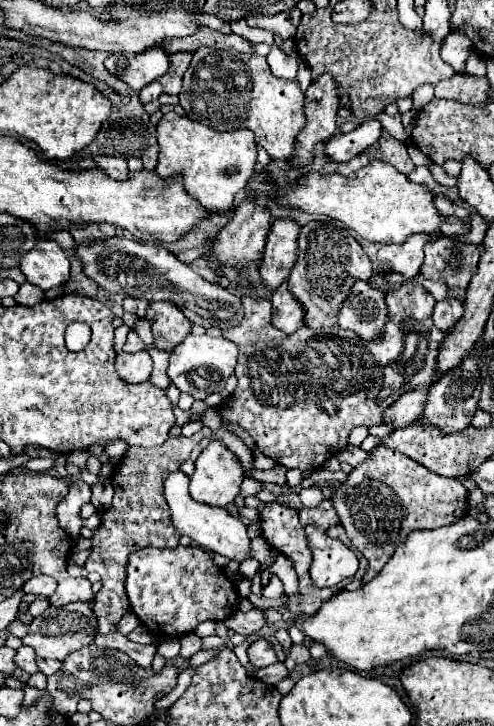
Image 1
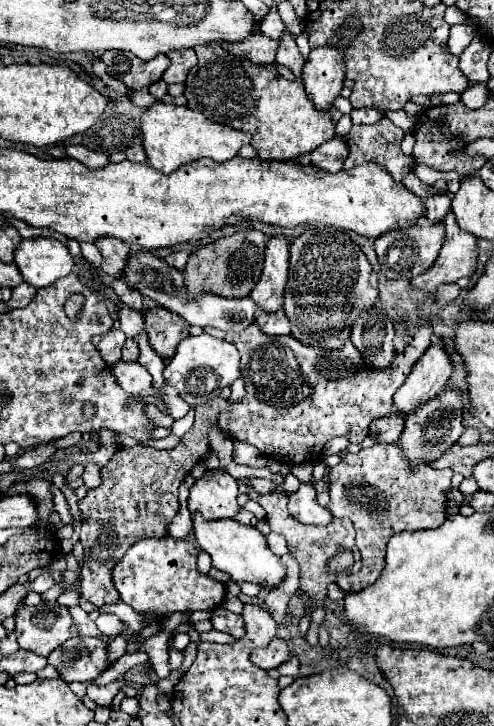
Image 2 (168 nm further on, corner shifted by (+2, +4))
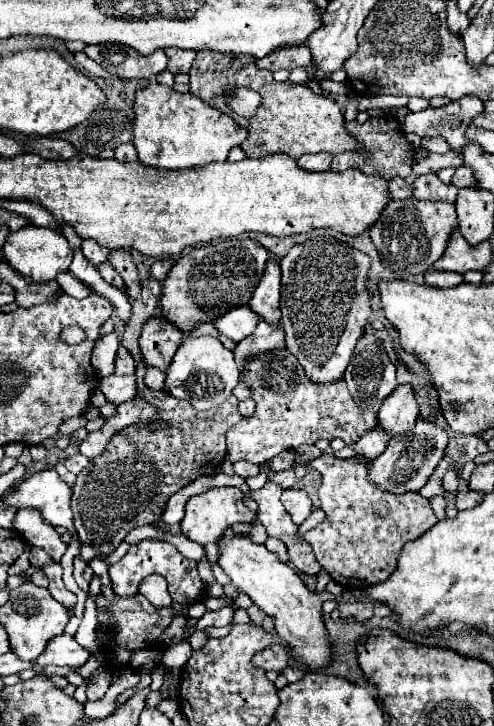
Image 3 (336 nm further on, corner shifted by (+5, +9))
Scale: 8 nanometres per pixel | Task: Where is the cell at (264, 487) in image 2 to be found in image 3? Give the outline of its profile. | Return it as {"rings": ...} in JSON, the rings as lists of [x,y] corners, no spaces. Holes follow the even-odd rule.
{"rings":[[[286,470],[286,472],[272,472],[268,480],[274,482],[274,484],[278,484],[280,488],[292,488],[292,486],[296,486],[294,470]]]}

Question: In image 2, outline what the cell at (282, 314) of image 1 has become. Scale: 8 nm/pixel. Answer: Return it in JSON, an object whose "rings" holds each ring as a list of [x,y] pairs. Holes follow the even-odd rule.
{"rings":[[[277,311],[277,313],[259,313],[257,319],[255,319],[255,325],[259,325],[259,329],[263,333],[267,333],[269,337],[289,335],[289,321],[287,321],[283,311]]]}

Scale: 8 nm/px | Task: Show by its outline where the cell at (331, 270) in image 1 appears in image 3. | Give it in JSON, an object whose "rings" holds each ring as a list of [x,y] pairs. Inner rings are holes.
{"rings":[[[316,236],[302,244],[292,246],[288,254],[280,260],[280,268],[282,268],[280,310],[282,310],[282,326],[286,332],[286,348],[298,358],[308,378],[320,384],[330,384],[332,380],[342,378],[354,352],[354,346],[372,314],[370,308],[372,294],[366,286],[370,274],[370,258],[346,242],[340,242],[330,236]]]}

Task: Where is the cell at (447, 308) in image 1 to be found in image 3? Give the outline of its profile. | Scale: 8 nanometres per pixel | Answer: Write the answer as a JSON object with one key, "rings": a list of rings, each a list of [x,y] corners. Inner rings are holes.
{"rings":[[[428,270],[426,274],[426,284],[436,286],[436,288],[454,288],[462,284],[462,274],[458,272],[432,272]]]}

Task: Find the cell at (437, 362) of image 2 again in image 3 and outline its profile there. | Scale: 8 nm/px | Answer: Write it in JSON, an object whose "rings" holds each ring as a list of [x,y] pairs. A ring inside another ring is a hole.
{"rings":[[[396,386],[392,396],[388,396],[378,412],[380,426],[390,434],[406,434],[418,420],[420,406],[416,402],[416,392],[410,386]]]}

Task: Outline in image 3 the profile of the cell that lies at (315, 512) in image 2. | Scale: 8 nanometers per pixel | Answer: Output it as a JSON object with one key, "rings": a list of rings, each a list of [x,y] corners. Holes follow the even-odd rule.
{"rings":[[[290,488],[282,492],[282,504],[288,510],[288,514],[292,516],[292,520],[304,520],[310,516],[312,512],[312,500],[308,498],[308,494],[300,488]]]}

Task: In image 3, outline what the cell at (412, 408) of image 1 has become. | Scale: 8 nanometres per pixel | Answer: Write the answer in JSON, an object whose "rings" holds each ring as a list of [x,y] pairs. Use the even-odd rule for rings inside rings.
{"rings":[[[376,426],[368,430],[364,436],[360,436],[360,440],[354,444],[354,450],[356,454],[362,454],[368,460],[374,460],[384,452],[384,448],[388,446],[388,440],[390,440],[390,434],[384,428]]]}

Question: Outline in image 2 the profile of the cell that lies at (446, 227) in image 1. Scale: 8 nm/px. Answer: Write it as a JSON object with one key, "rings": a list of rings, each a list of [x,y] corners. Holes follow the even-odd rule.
{"rings":[[[445,193],[431,195],[423,201],[425,205],[425,217],[429,221],[441,221],[451,211],[451,199]]]}

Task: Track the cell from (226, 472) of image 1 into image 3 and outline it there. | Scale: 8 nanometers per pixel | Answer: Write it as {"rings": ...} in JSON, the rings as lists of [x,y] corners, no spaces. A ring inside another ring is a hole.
{"rings":[[[222,486],[222,488],[210,488],[198,496],[192,496],[186,502],[186,516],[180,522],[182,526],[182,534],[198,544],[208,544],[208,542],[216,542],[228,526],[236,524],[236,522],[254,522],[256,514],[250,512],[244,504],[244,494],[240,492],[240,488],[234,486]]]}

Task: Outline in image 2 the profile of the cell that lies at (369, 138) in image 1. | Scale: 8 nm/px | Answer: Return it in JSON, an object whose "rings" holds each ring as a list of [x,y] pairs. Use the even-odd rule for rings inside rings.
{"rings":[[[335,137],[327,143],[323,143],[321,147],[317,147],[311,155],[309,155],[309,163],[315,165],[317,169],[329,171],[329,173],[337,173],[343,169],[343,161],[347,157],[347,145],[343,145],[343,137]]]}

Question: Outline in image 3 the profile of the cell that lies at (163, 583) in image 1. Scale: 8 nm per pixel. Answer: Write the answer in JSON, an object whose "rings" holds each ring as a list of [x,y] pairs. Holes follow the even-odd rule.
{"rings":[[[142,540],[138,544],[132,544],[126,556],[122,556],[118,562],[110,564],[110,578],[112,578],[112,588],[118,596],[122,598],[132,598],[138,594],[138,584],[142,582],[144,576],[148,574],[162,574],[168,580],[168,592],[174,602],[178,604],[190,604],[206,594],[204,582],[198,576],[196,562],[184,558],[170,542],[162,540]]]}

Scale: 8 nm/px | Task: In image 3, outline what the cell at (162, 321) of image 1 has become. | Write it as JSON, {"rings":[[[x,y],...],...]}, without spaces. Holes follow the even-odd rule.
{"rings":[[[154,316],[144,322],[140,334],[140,352],[148,366],[156,366],[166,372],[176,348],[182,344],[182,330],[168,322],[164,316]]]}

